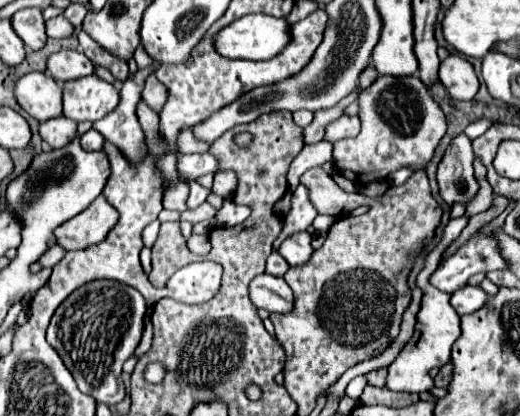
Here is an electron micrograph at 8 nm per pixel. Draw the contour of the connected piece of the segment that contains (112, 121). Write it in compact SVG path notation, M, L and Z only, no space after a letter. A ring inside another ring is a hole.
M152 62L152 66L138 70L120 88L120 104L104 116L102 120L94 122L94 128L112 144L118 144L118 148L130 158L140 160L144 156L144 132L140 128L140 122L136 118L136 104L140 100L140 92L144 88L144 82L150 74L154 74L160 68L160 62Z

